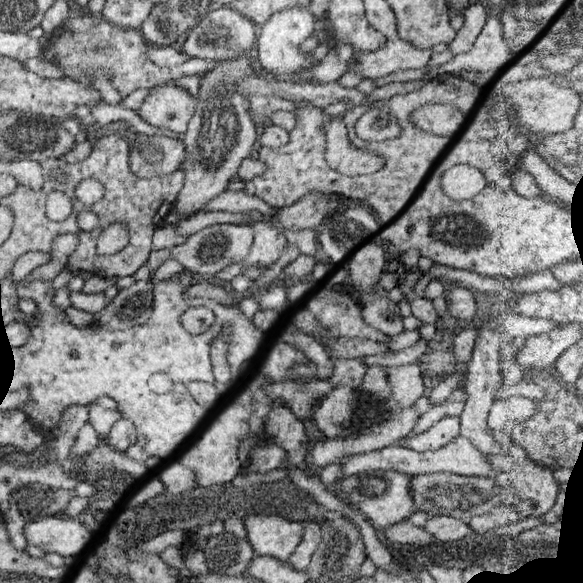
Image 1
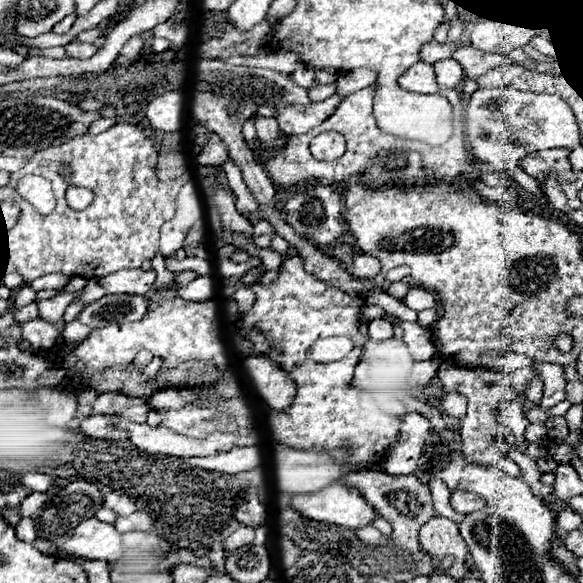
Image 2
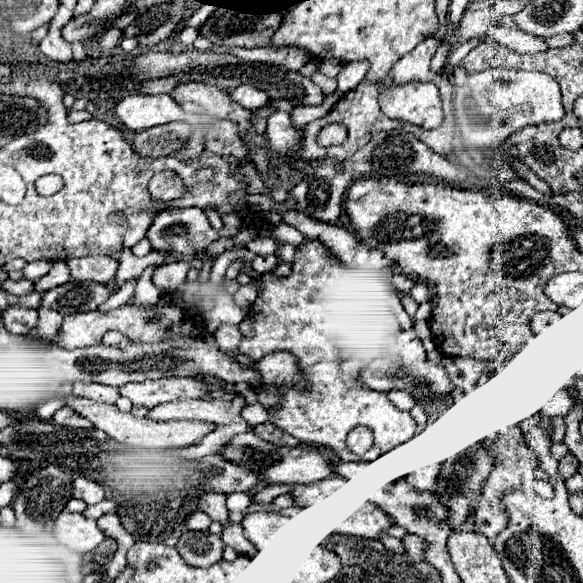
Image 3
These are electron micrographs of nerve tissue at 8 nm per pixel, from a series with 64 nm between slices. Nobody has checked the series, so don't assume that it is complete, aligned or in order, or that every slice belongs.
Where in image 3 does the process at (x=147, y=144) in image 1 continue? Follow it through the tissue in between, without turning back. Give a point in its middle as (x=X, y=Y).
(x=154, y=143)

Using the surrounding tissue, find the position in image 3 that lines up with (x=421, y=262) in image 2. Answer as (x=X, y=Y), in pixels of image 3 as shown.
(x=423, y=249)

